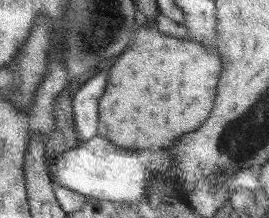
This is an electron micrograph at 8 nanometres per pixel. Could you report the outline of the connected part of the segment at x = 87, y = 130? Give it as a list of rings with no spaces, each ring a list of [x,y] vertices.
[[[101,69],[73,95],[72,123],[75,124],[74,130],[79,142],[89,140],[102,132],[98,122],[98,103],[105,89],[105,81],[107,81],[107,73],[105,69]]]

